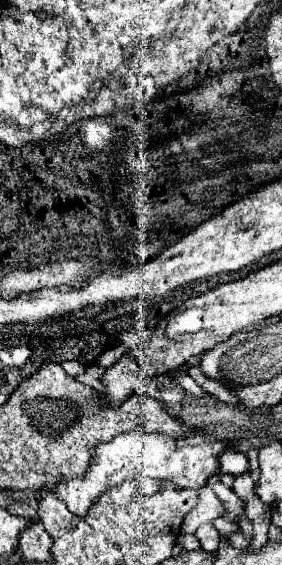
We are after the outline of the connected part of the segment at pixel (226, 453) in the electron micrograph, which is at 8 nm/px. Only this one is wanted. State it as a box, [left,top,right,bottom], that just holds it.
[219,448,249,476]

